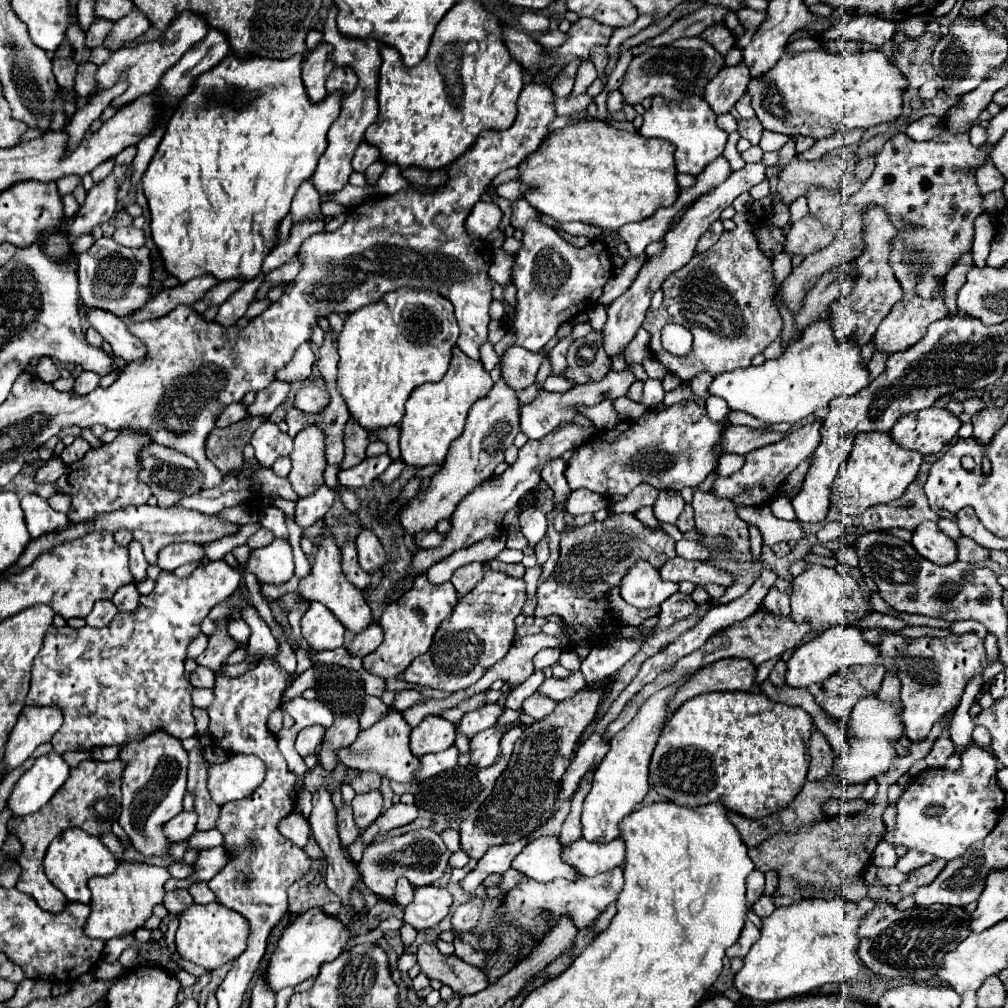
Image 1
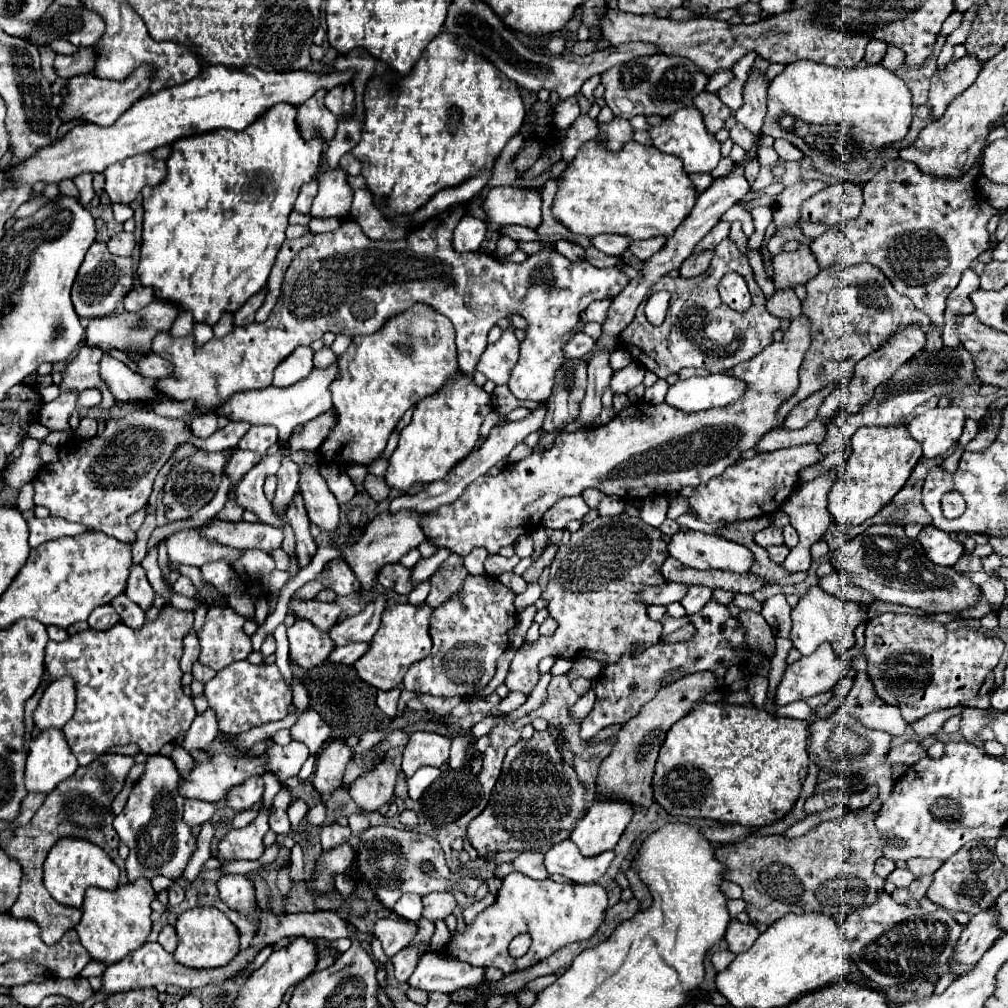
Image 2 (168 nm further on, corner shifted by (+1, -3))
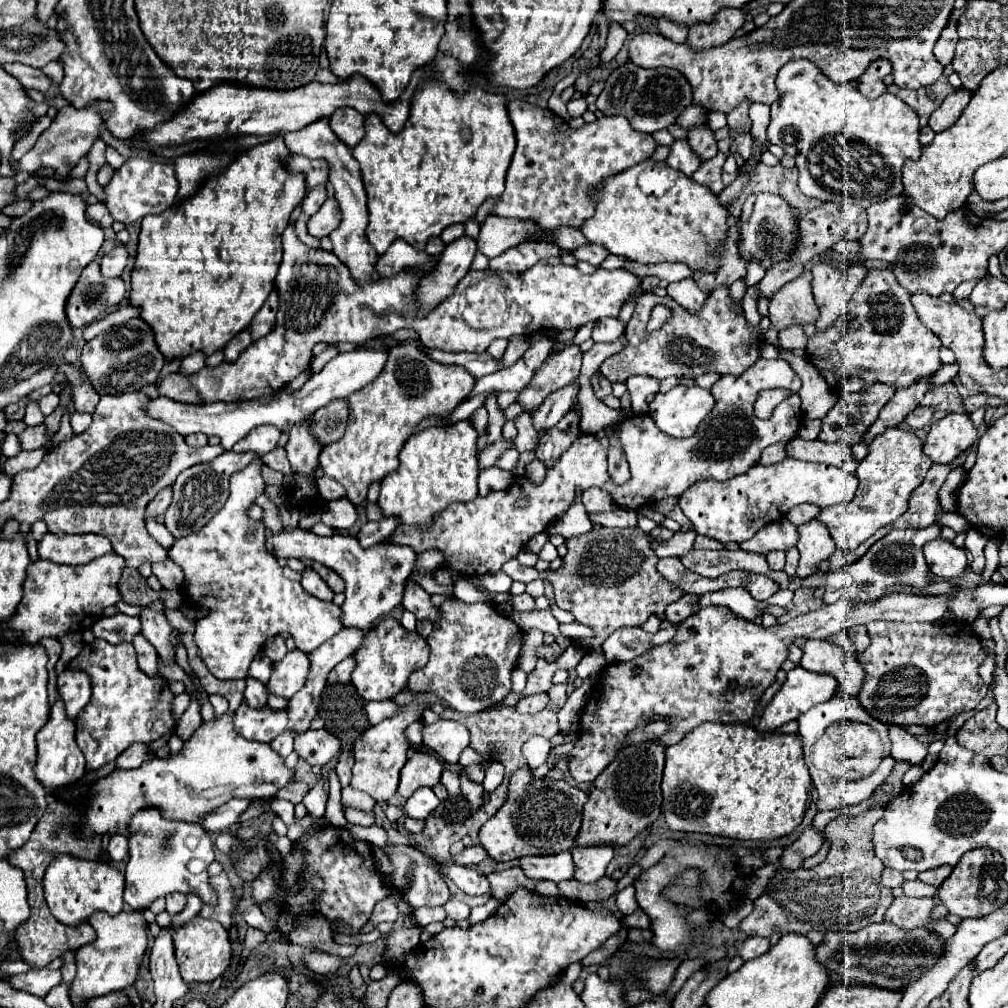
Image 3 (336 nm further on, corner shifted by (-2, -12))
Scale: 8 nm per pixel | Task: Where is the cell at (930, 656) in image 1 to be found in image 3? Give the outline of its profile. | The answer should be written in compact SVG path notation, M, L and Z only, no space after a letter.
M870 622L868 624L870 646L858 662L862 664L866 676L862 690L858 694L860 704L884 724L922 724L922 726L936 726L950 716L960 712L974 710L978 702L986 696L988 686L978 676L978 666L986 660L986 652L978 640L978 636L970 630L958 628L944 628L934 624L902 624L902 622Z

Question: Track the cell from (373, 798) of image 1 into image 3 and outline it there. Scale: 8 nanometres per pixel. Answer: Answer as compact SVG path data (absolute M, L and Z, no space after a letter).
M418 704L404 706L404 710L398 716L392 716L372 728L368 728L362 734L362 738L356 740L354 750L352 750L356 756L356 764L352 768L352 782L350 782L350 786L354 790L370 794L376 802L386 802L396 794L398 784L400 784L400 770L408 758L408 740L404 738L404 728L408 728L408 724L418 720L418 716L424 710L426 710L426 706L418 706Z

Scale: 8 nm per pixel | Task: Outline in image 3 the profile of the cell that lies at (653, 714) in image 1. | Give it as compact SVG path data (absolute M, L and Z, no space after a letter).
M614 844L574 846L572 856L576 864L576 880L590 884L606 874L606 868L614 858Z

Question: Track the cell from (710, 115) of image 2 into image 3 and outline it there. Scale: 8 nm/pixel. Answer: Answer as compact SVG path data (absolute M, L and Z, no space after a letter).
M700 124L698 128L696 126L688 128L688 142L694 148L694 152L702 156L702 160L710 160L718 152L714 132L708 128L708 124Z

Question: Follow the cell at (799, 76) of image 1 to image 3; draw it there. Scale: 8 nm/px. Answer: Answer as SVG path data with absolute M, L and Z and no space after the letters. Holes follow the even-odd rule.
M792 60L786 64L776 78L780 98L770 106L770 126L768 142L780 144L786 154L794 156L796 168L800 172L798 186L810 198L820 198L826 202L856 202L862 208L896 196L904 190L902 186L902 164L908 158L920 156L918 142L918 114L890 92L870 100L856 86L830 82L816 64L810 60ZM790 128L796 134L796 142L788 144L784 140L784 130Z

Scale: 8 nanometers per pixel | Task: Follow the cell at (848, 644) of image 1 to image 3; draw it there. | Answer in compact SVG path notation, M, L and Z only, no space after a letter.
M796 666L794 670L788 672L782 688L776 692L776 696L772 698L772 702L766 706L764 710L764 716L760 718L758 722L758 732L768 732L768 730L776 730L778 726L790 722L790 720L796 720L800 714L808 712L812 706L816 704L822 704L824 700L830 700L836 692L836 682L834 682L834 676L830 674L818 674L818 672L808 672L804 670L802 666Z

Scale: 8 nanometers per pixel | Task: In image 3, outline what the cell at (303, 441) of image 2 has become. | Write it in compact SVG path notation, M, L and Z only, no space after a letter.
M338 400L338 404L328 404L326 408L320 408L314 414L314 420L310 424L312 436L316 436L320 446L328 446L338 440L338 436L344 434L348 422L348 408L346 400Z

